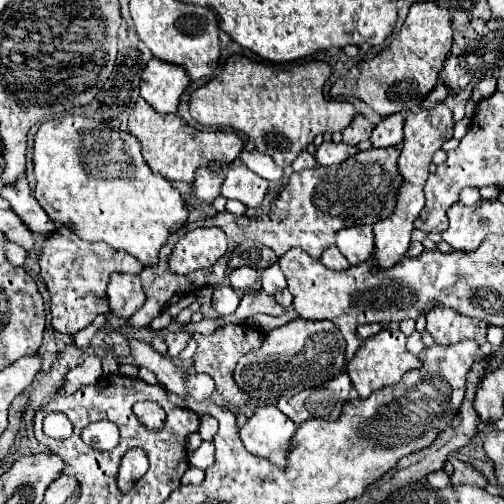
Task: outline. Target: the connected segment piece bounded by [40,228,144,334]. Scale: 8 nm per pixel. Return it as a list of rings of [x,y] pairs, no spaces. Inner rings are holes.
[[[60,228],[54,236],[44,240],[40,268],[52,298],[52,328],[62,334],[76,334],[78,330],[92,324],[98,314],[108,312],[106,300],[98,296],[106,294],[108,278],[112,272],[139,275],[144,267],[138,259],[122,250],[116,250],[116,258],[98,258],[92,252],[92,244],[80,240],[68,228]]]

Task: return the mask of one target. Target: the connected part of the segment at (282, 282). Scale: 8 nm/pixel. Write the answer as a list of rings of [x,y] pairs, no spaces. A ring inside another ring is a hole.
[[[272,264],[270,268],[266,268],[260,274],[260,284],[262,284],[262,290],[266,290],[268,294],[280,292],[282,288],[286,288],[286,278],[284,278],[280,266],[278,264]]]

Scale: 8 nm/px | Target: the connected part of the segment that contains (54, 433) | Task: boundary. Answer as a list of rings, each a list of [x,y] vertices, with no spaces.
[[[50,412],[44,418],[44,432],[48,436],[52,436],[52,438],[66,438],[72,432],[72,424],[70,424],[70,420],[64,414]]]

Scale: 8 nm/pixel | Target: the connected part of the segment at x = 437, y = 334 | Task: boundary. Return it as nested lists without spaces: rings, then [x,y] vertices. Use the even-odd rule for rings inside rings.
[[[442,306],[432,308],[426,314],[426,320],[428,320],[426,330],[438,344],[448,346],[448,344],[456,344],[460,340],[474,340],[478,344],[486,342],[488,324],[484,324],[478,318],[460,316],[452,308],[442,308]]]

